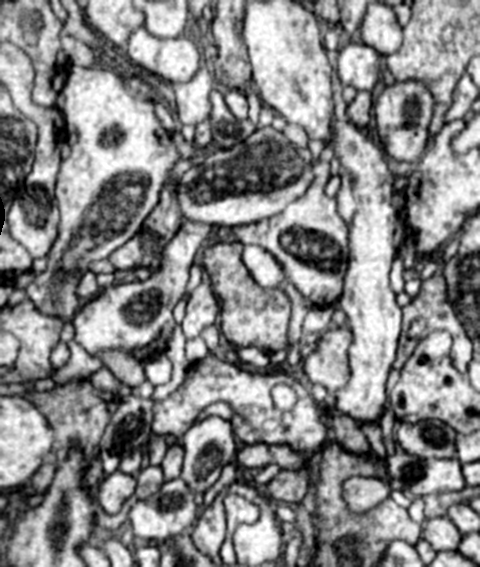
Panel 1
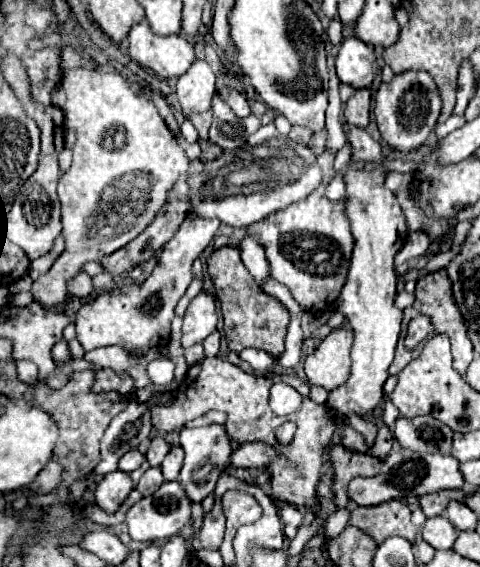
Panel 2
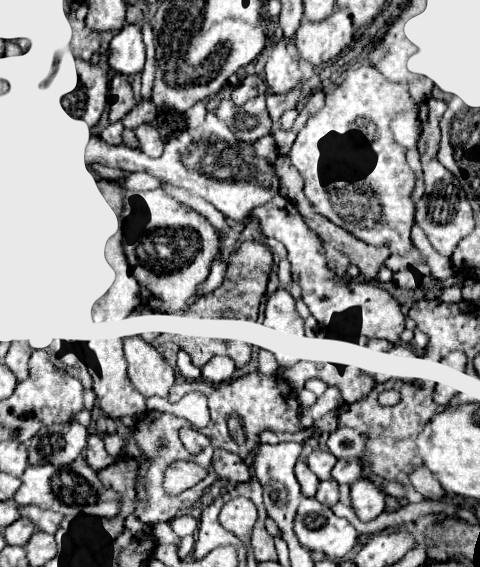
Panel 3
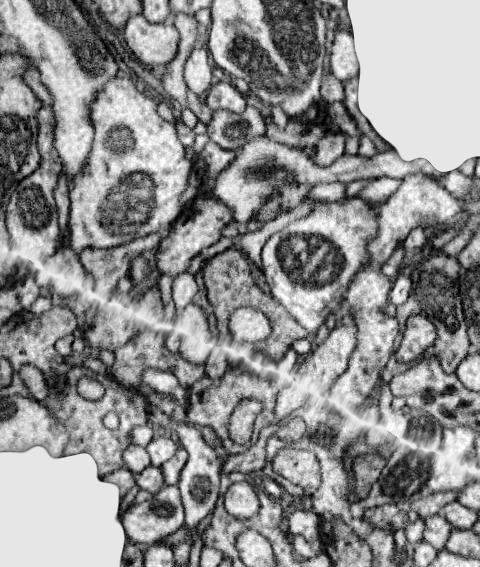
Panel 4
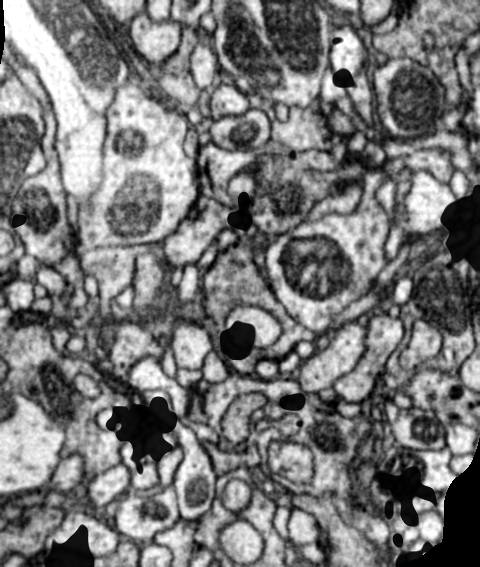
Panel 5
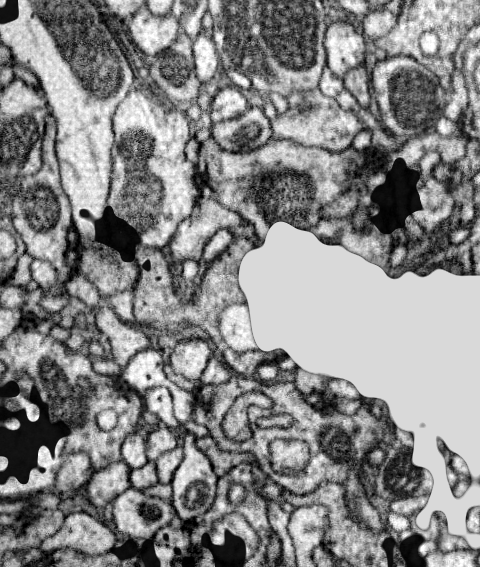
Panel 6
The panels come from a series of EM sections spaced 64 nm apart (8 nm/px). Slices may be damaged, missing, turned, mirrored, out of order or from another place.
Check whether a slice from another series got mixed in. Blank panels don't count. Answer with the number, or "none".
none

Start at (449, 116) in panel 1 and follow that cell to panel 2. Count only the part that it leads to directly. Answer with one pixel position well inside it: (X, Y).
(467, 87)

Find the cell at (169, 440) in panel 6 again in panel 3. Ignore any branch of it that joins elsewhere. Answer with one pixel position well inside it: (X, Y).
(320, 463)

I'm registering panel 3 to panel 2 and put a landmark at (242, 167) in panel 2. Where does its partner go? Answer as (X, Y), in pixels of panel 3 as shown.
(238, 158)

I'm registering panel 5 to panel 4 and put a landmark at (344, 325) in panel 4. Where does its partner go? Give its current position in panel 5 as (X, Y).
(348, 327)

